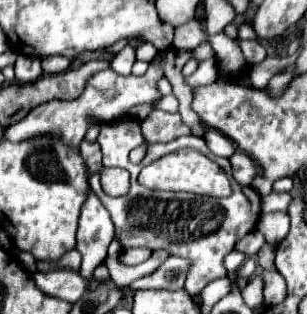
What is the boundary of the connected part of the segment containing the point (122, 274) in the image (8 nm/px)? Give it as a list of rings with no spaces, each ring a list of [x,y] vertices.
[[[114,239],[110,243],[110,249],[108,249],[108,257],[106,257],[106,265],[110,269],[110,277],[112,281],[118,285],[118,287],[126,287],[130,285],[130,281],[136,281],[148,273],[154,273],[154,269],[158,265],[162,265],[162,261],[166,261],[170,257],[170,253],[154,253],[146,263],[140,263],[140,265],[134,265],[134,267],[126,267],[118,261],[118,252],[120,252],[121,246],[117,239]]]

